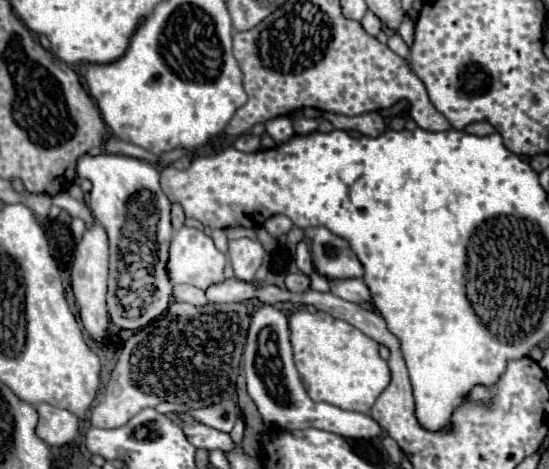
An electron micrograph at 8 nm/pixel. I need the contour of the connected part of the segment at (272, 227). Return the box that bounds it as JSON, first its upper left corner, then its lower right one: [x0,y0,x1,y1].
[264,215,294,235]

